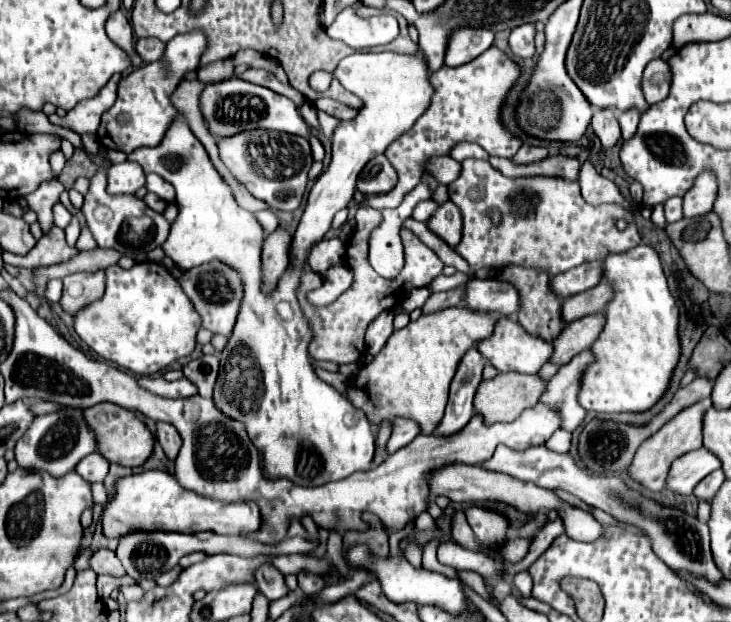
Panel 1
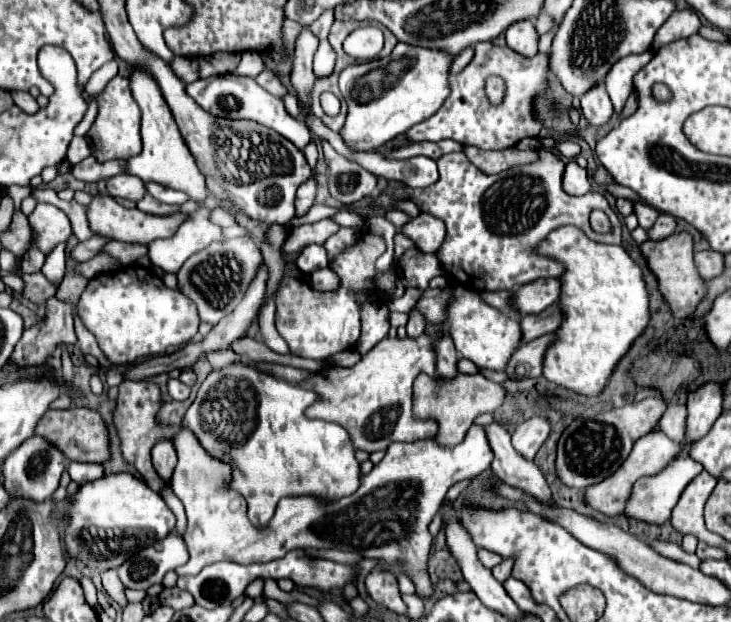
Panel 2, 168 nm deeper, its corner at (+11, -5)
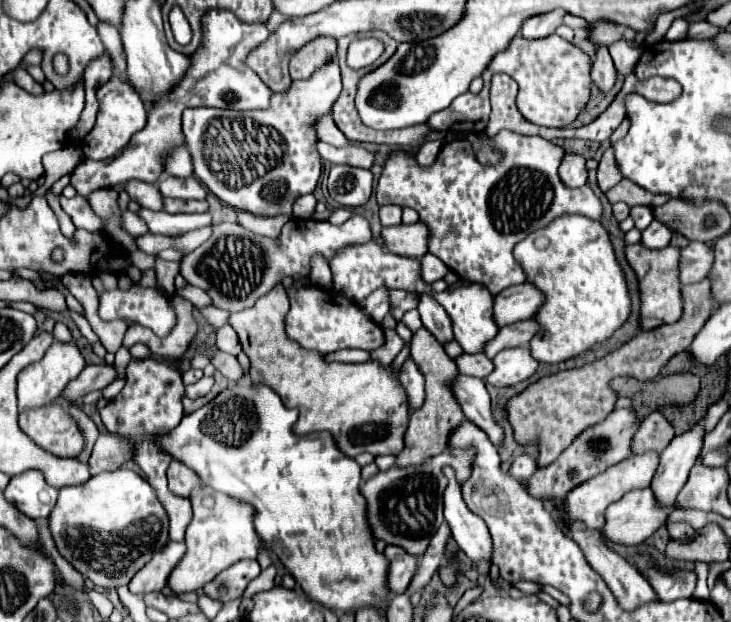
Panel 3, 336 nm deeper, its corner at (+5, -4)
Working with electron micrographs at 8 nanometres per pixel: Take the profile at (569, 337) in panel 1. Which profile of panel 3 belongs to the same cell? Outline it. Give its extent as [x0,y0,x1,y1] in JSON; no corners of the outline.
[487,347,539,387]

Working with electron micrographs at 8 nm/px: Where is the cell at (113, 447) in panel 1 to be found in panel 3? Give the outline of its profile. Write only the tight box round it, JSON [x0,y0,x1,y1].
[19,405,85,457]

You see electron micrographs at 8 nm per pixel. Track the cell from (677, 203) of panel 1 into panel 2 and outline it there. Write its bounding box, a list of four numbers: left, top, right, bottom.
[633,202,659,228]

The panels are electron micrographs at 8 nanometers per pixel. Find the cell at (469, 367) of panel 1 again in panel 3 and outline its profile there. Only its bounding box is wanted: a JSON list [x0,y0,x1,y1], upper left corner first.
[419,295,455,343]

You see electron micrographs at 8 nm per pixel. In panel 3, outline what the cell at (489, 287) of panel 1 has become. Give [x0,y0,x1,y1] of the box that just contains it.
[391,289,419,321]

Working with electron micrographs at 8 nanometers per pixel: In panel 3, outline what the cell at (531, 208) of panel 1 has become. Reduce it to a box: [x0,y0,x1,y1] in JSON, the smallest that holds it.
[377,131,603,295]

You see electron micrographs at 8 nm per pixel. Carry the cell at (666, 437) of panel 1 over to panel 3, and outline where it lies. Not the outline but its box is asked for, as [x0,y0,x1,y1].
[565,451,659,529]

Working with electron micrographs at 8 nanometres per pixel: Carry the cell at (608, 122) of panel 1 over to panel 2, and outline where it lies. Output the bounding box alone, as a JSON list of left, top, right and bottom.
[581,84,613,126]

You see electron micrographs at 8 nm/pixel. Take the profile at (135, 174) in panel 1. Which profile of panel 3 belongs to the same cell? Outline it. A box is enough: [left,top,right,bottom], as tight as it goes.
[125,181,163,211]

